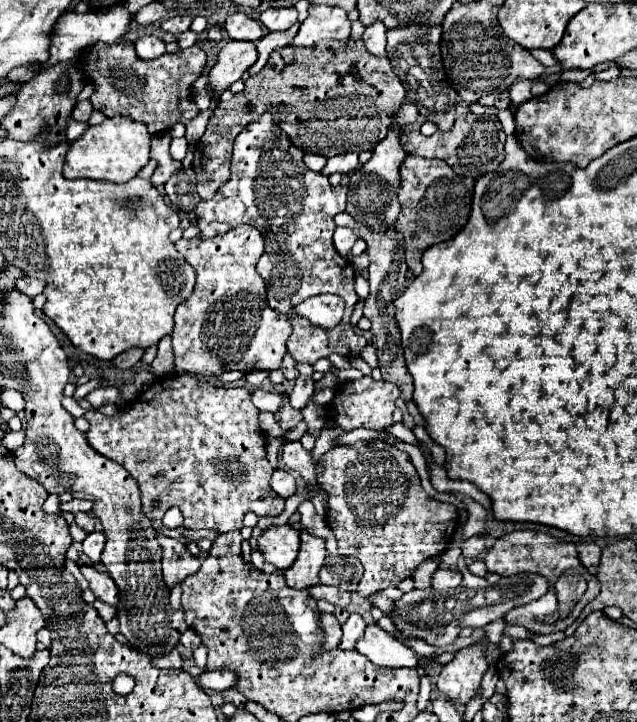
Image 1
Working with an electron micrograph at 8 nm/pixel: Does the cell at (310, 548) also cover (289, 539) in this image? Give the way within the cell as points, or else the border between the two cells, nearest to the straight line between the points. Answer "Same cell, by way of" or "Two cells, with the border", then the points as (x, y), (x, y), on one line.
Two cells, with the border (283, 572), (290, 568), (290, 566), (294, 564), (296, 558), (298, 557), (298, 552), (301, 544), (299, 532)

